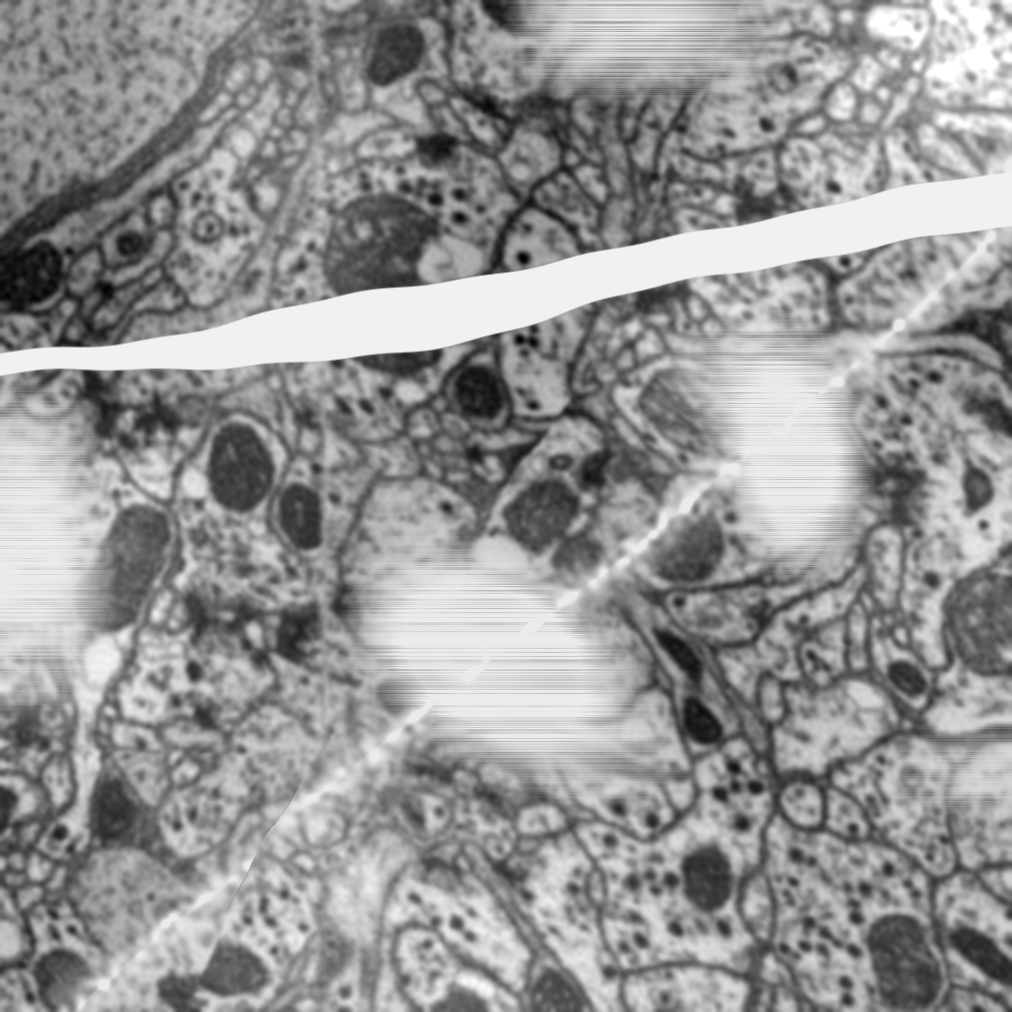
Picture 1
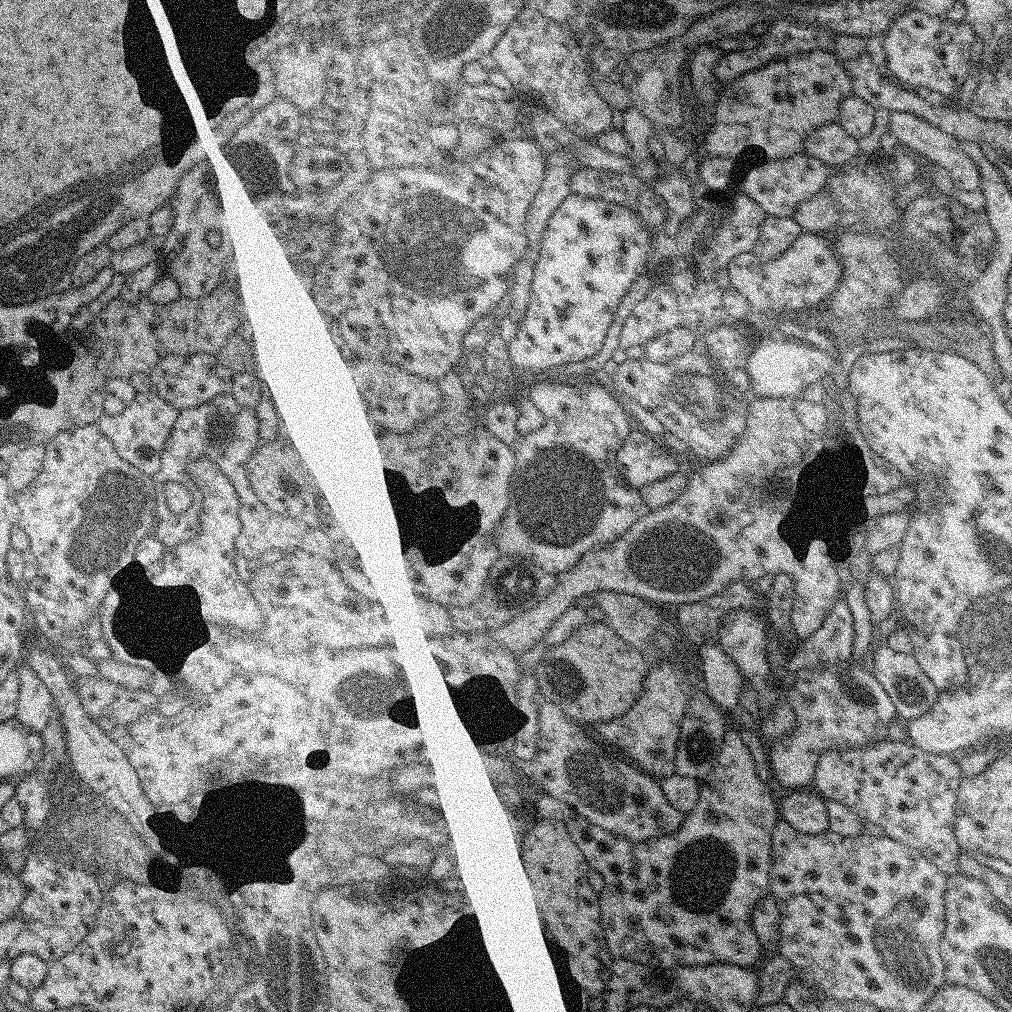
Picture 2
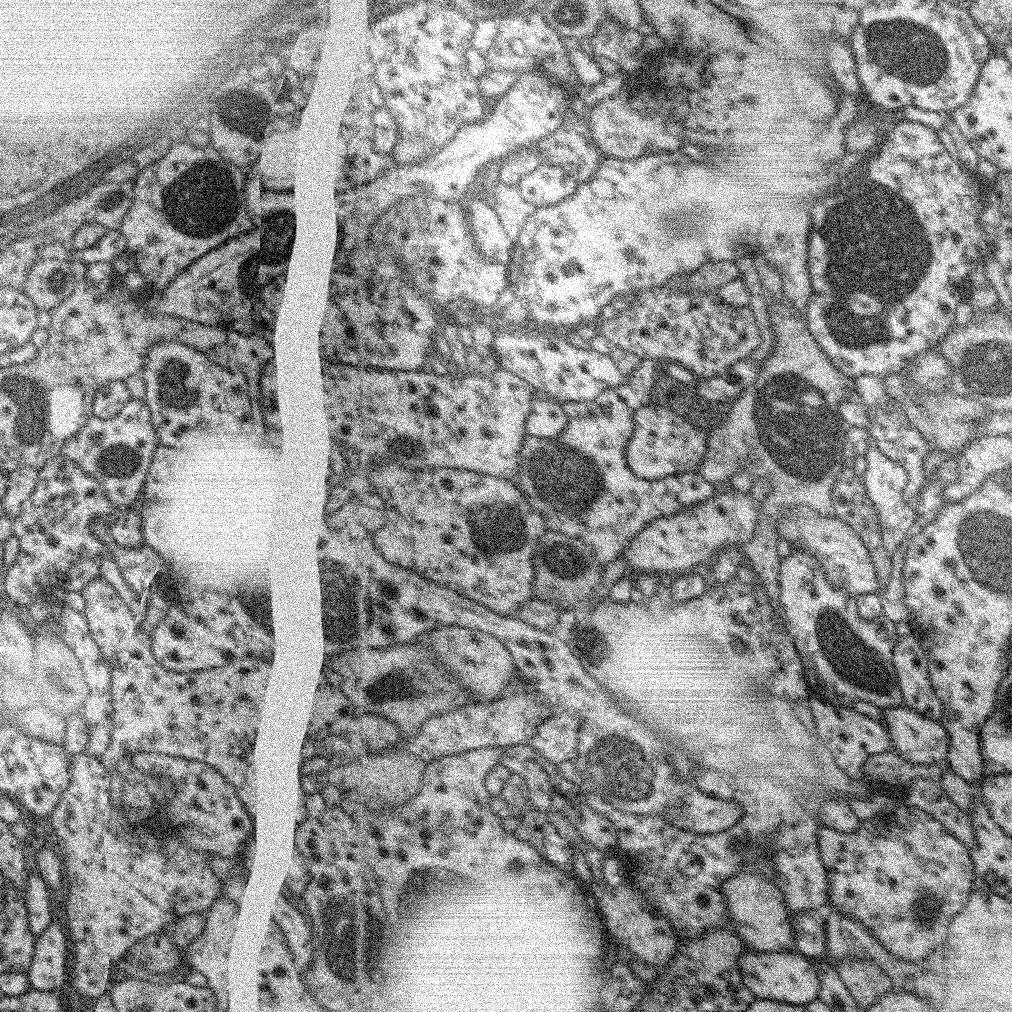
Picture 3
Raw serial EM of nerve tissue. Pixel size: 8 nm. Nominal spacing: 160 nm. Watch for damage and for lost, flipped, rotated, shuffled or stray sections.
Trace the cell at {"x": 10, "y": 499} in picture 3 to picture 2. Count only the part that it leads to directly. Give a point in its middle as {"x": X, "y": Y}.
{"x": 23, "y": 468}

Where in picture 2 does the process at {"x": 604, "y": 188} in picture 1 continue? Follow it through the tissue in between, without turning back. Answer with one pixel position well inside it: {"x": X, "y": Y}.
{"x": 638, "y": 130}

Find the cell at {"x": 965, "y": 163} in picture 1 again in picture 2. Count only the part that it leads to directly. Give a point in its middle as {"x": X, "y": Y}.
{"x": 916, "y": 133}

